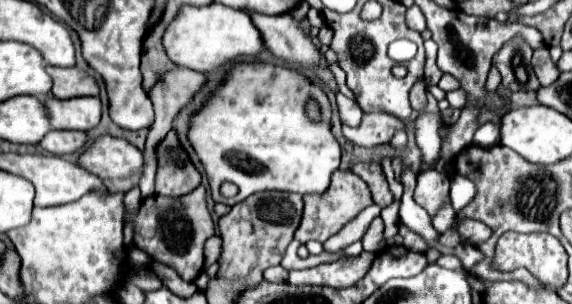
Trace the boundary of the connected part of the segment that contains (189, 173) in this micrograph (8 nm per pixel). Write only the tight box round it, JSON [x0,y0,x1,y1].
[156,128,200,196]

